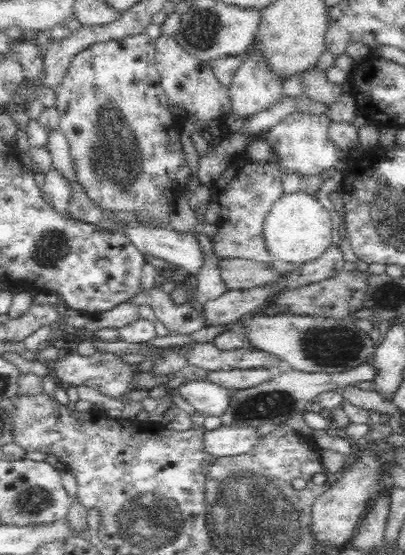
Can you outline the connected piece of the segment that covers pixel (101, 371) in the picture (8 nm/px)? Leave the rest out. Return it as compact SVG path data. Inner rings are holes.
M95 352L92 356L88 357L79 354L66 354L64 358L58 358L56 364L54 364L52 377L62 386L86 385L94 388L100 394L118 399L127 396L135 389L131 385L131 381L136 372L138 372L136 365L132 366L125 363L118 354Z

